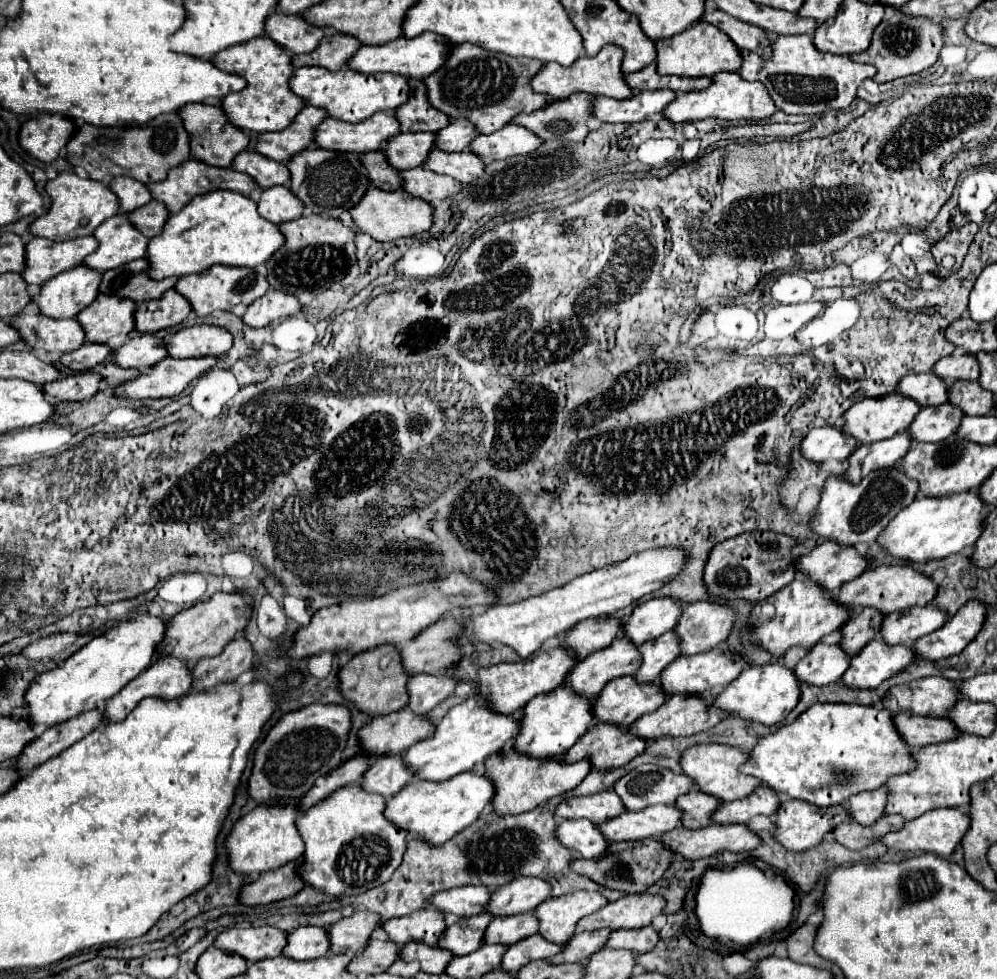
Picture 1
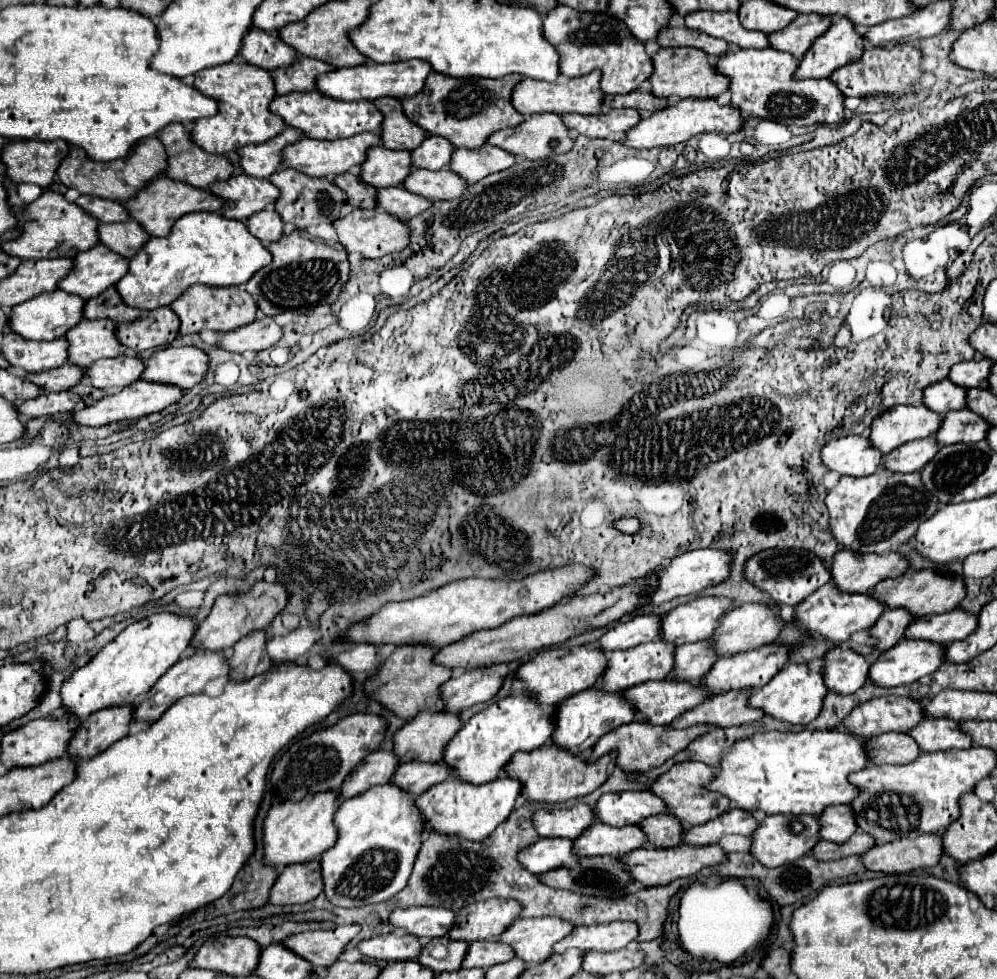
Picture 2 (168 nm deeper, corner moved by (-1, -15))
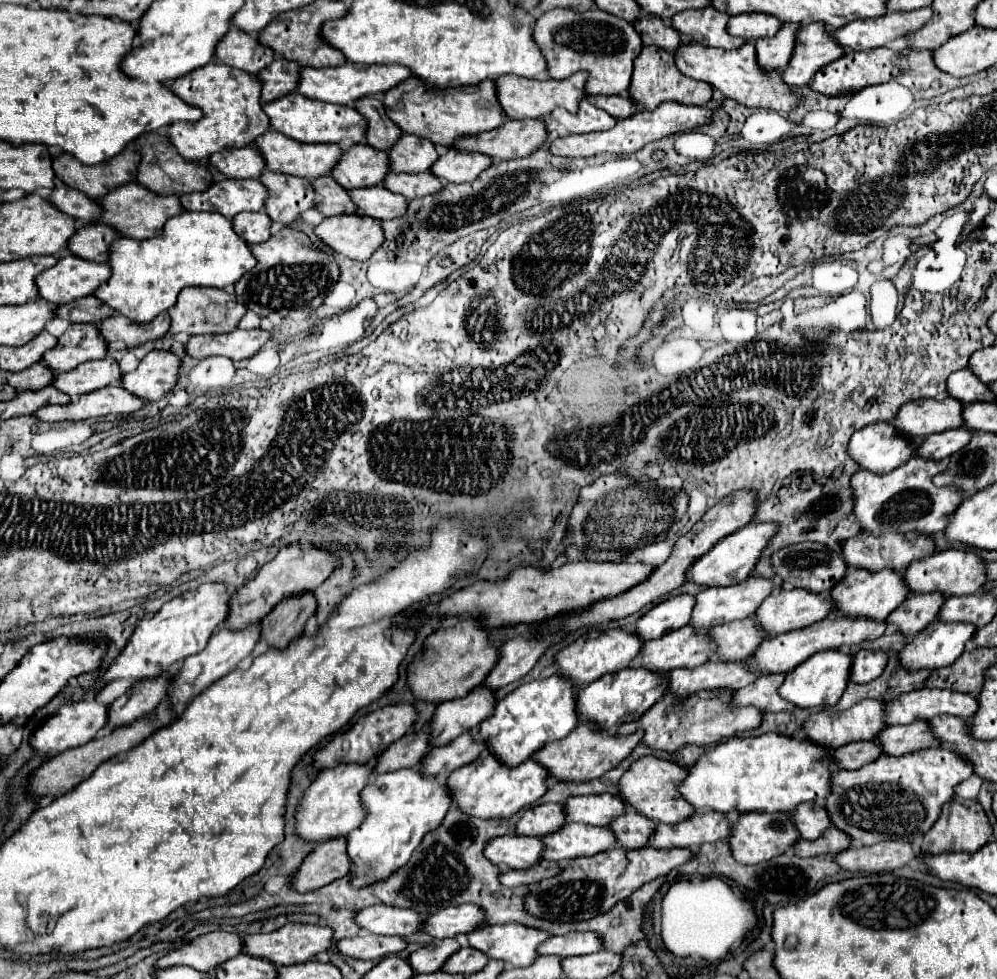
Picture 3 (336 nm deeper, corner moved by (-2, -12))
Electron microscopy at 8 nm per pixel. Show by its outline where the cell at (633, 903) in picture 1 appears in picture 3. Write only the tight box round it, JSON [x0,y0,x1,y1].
[537,933,603,957]

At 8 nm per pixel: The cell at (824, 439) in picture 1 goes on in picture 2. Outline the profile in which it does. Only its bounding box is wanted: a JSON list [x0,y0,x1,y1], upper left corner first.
[822,436,882,476]

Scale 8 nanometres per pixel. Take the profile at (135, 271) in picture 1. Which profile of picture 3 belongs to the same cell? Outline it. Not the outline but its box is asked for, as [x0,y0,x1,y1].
[55,295,113,325]

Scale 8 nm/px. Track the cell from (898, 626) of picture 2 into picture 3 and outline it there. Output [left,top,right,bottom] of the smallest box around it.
[887,591,945,637]

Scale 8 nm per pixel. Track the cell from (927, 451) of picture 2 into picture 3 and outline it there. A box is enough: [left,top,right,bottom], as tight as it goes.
[919,427,973,461]

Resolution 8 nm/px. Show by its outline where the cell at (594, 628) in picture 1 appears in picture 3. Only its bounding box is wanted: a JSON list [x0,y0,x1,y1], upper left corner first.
[635,595,695,639]

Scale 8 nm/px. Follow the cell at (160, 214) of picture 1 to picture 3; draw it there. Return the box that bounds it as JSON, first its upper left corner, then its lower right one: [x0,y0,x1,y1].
[67,225,119,263]

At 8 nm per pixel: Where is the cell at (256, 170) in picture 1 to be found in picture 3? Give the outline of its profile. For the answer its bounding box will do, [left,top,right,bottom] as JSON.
[181,179,267,219]

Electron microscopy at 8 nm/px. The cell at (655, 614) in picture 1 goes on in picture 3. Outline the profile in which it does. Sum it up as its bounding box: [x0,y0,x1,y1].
[691,577,781,631]

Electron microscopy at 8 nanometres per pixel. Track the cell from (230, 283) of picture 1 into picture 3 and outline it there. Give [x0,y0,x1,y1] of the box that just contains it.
[167,287,247,335]

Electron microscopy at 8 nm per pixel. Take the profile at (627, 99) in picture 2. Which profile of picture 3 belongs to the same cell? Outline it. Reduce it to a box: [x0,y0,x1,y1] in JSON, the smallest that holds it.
[589,95,635,119]

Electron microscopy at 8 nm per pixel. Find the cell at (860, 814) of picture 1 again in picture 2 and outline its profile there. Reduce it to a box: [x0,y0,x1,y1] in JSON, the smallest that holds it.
[820,804,858,844]

